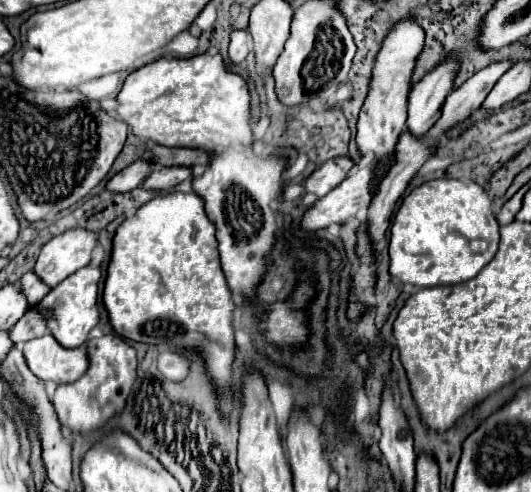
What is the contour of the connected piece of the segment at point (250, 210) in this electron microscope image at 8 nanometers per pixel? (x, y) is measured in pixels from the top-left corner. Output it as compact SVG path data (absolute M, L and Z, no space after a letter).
M200 54L200 56L192 56L192 58L158 58L138 70L134 70L126 80L124 80L124 86L122 90L118 92L116 96L118 100L118 118L122 122L128 124L130 132L138 138L144 138L148 142L154 142L154 144L164 144L164 146L188 146L188 148L202 148L202 150L216 150L216 158L210 162L208 170L194 178L194 192L204 200L206 204L206 214L210 218L210 222L216 226L216 240L218 240L218 250L220 250L220 260L222 260L222 270L226 274L226 282L230 286L232 292L236 294L242 294L242 296L252 296L254 292L254 286L260 282L260 276L264 272L264 258L266 258L266 252L270 250L272 242L274 242L274 234L276 234L276 220L274 220L274 212L270 210L270 202L272 200L278 200L280 194L282 194L282 172L284 172L284 166L286 162L280 160L280 158L274 158L274 156L266 156L266 158L260 158L254 154L254 140L252 140L252 132L250 132L250 94L248 94L248 86L246 82L238 76L238 74L232 74L232 72L226 72L224 68L224 62L222 62L222 56L220 54Z

